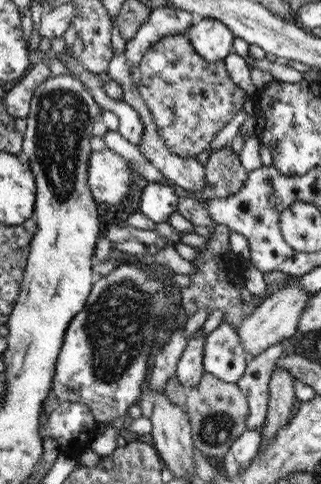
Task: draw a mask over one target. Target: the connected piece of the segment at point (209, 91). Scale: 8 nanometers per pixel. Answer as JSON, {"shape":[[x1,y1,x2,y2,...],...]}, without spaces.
{"shape":[[187,33,167,35,157,41,140,61,141,81,138,92,143,97,153,123,157,125,157,133,162,137,165,147,179,157,196,158,199,153,209,150,213,137,225,127,241,110,245,99,245,92,229,76,225,67,225,60,209,62,201,57,191,45]]}

